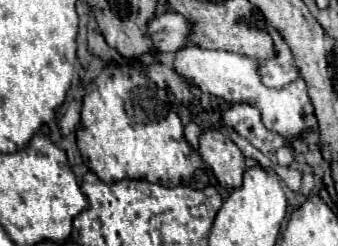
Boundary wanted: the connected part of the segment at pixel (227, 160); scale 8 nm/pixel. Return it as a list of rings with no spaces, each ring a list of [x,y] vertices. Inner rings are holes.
[[[208,128],[200,136],[200,156],[214,172],[216,180],[224,188],[238,188],[244,174],[244,156],[240,148],[216,128]]]

